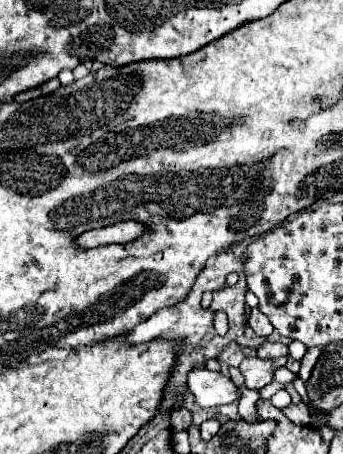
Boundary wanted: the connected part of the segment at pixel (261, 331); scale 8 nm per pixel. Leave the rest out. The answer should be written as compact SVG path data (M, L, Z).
M252 309L250 317L248 317L248 325L254 329L254 333L256 333L258 337L268 337L268 335L274 331L274 327L272 327L270 321L268 321L268 317L262 315L258 309Z

